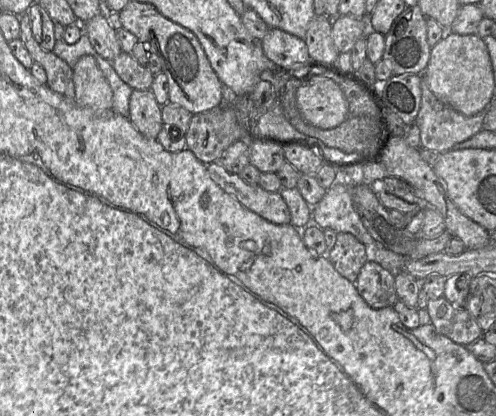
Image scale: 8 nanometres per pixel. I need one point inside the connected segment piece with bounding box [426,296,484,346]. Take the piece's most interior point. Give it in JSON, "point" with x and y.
{"point":[456,323]}

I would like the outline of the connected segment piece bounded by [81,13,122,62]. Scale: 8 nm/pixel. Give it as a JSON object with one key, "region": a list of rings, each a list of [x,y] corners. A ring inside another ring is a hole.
{"region":[[[100,13],[81,25],[93,48],[105,60],[112,62],[122,52],[117,30],[108,22],[106,13]]]}

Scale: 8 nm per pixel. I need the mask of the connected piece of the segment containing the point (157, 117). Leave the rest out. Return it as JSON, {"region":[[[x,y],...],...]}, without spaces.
{"region":[[[150,89],[132,91],[128,118],[143,136],[148,139],[157,138],[163,126],[162,106]]]}

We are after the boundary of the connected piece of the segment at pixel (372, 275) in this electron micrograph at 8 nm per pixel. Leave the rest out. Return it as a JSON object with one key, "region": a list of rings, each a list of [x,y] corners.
{"region":[[[368,260],[358,275],[355,286],[364,301],[374,309],[393,306],[398,300],[395,274],[374,260]]]}

